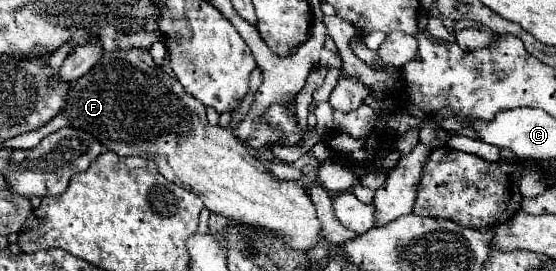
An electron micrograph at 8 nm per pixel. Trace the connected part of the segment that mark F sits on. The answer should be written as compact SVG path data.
M138 49L114 51L104 53L100 63L70 85L68 101L60 115L68 117L70 127L94 135L106 149L120 157L138 155L152 159L170 183L194 191L206 209L270 231L290 247L306 251L318 243L314 203L294 181L276 181L232 135L232 129L250 109L260 83L262 71L256 67L250 75L250 93L232 115L232 125L228 129L210 127L204 117L204 105L188 95L176 77L156 67L150 53Z

